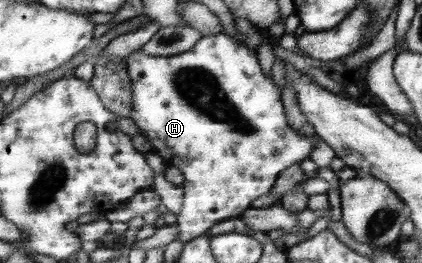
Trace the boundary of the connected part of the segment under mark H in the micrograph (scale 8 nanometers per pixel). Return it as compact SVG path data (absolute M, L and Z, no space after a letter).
M218 33L217 35L203 36L192 50L178 54L178 56L148 56L138 50L124 59L124 66L126 66L126 71L128 71L133 84L133 111L130 118L140 127L141 134L150 140L150 144L154 146L153 152L161 156L169 165L177 166L184 175L184 181L180 184L183 190L182 208L177 214L176 222L180 232L176 240L181 240L184 244L204 233L211 232L213 226L223 220L239 218L244 211L251 207L254 200L270 192L276 179L283 171L286 171L293 164L308 159L310 152L312 152L315 138L304 136L288 124L278 85L274 84L274 81L264 74L258 58L252 50L248 50L245 44L227 34Z

